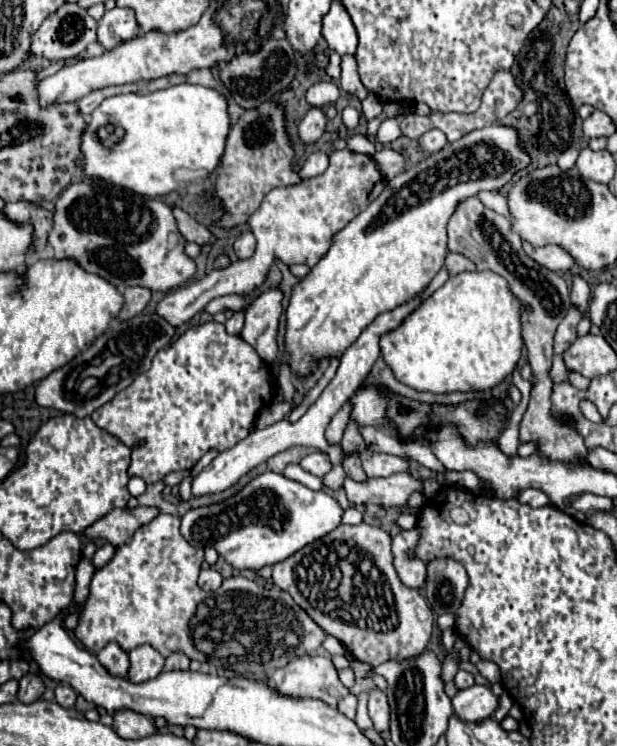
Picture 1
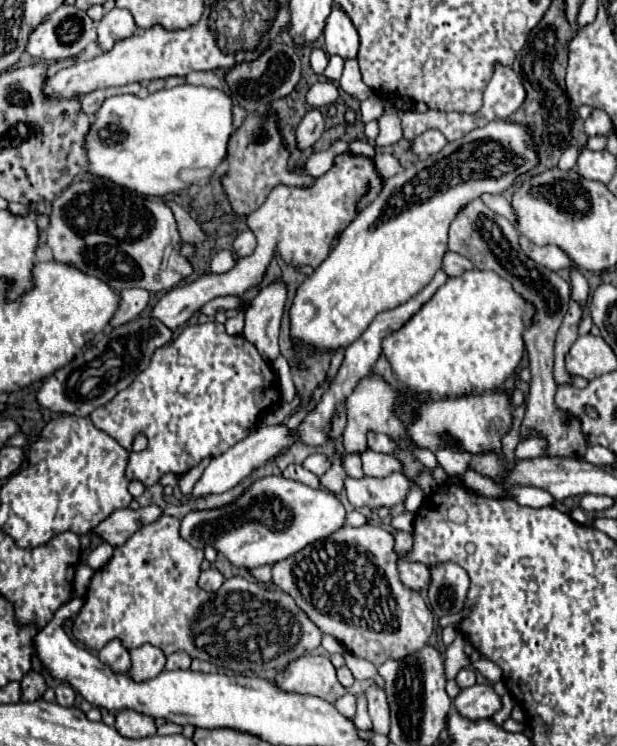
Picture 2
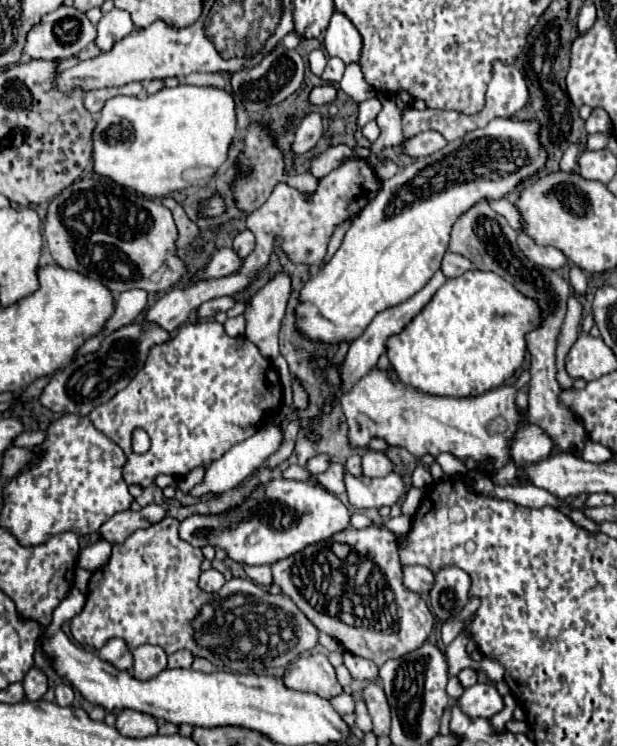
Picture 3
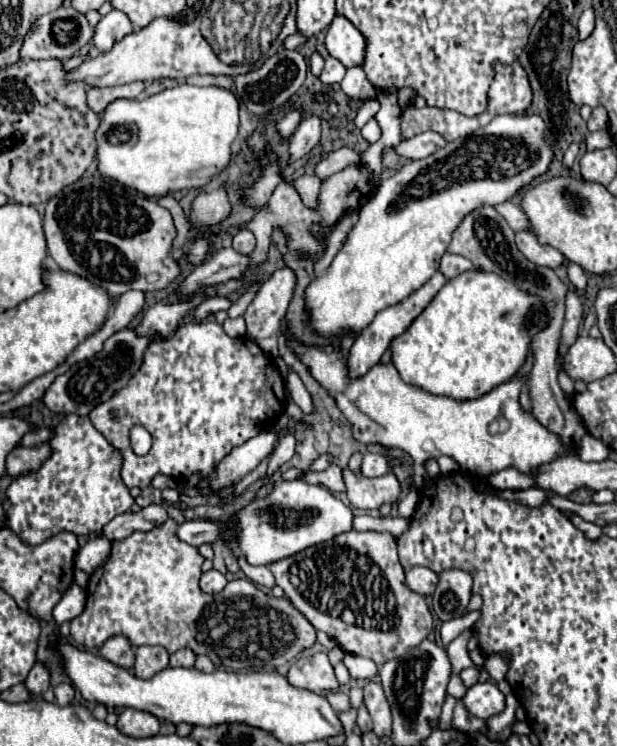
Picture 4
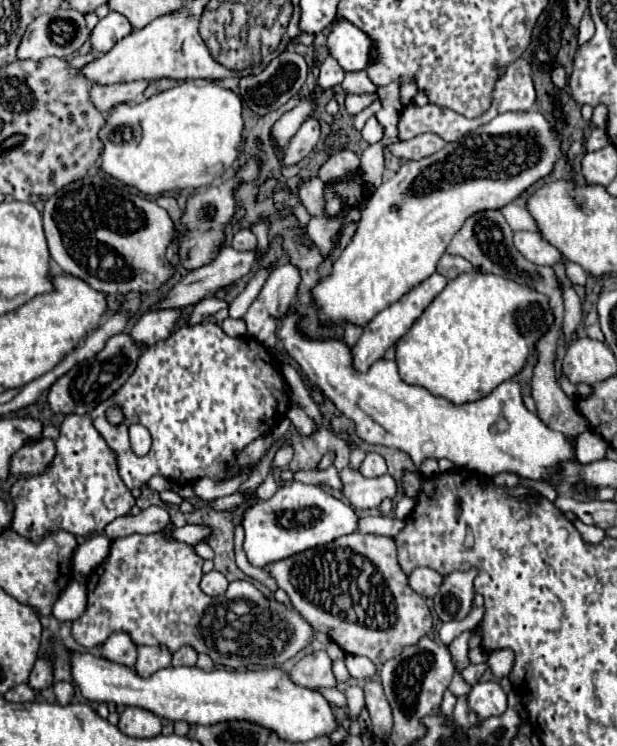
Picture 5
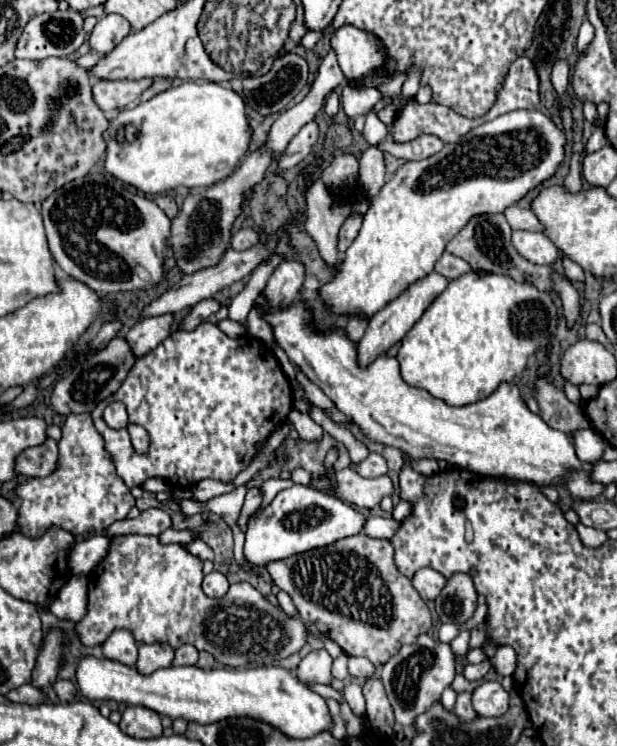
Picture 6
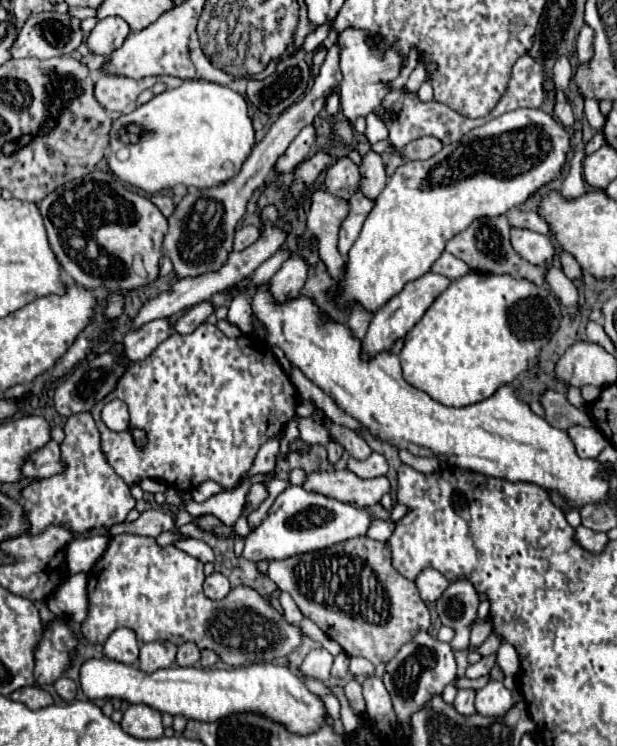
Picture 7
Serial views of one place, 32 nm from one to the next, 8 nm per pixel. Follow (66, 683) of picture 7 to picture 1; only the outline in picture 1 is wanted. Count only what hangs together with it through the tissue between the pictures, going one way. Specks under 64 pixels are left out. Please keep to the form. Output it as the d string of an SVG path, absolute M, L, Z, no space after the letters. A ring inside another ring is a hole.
M58 684L56 686L56 702L64 708L72 708L74 702L76 702L76 692L68 686L68 684Z

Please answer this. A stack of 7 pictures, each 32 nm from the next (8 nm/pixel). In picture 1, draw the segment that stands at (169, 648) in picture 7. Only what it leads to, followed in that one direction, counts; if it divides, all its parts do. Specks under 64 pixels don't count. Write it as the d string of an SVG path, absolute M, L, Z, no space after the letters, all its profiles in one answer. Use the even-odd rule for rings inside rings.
M144 644L130 652L128 678L132 682L138 684L152 680L162 672L162 668L164 668L164 656L160 656L160 652L156 652L156 648L152 648L150 644Z

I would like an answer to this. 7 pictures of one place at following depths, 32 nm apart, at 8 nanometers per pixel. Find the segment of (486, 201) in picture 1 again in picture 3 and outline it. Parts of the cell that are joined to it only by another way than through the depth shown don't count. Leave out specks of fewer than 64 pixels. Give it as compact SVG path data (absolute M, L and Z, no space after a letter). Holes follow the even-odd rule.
M496 200L496 202L488 202L492 206L494 212L498 212L500 216L504 216L508 220L508 224L520 232L520 228L524 226L524 220L520 220L520 212L516 212L516 206L508 200Z

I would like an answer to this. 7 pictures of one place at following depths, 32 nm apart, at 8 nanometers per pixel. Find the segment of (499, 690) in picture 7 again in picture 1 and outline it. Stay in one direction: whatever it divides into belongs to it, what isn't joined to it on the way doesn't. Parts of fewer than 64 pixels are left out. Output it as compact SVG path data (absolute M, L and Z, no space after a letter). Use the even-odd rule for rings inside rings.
M470 686L452 698L452 708L460 720L478 722L490 718L498 708L498 696L488 686Z

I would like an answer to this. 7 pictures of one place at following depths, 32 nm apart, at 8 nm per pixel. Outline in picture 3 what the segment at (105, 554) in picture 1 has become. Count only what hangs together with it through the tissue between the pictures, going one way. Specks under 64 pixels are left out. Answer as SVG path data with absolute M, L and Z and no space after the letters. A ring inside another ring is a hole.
M104 538L90 542L78 554L78 568L94 572L96 568L100 568L100 566L104 566L108 562L110 550L112 550L112 544L108 540L104 540Z

